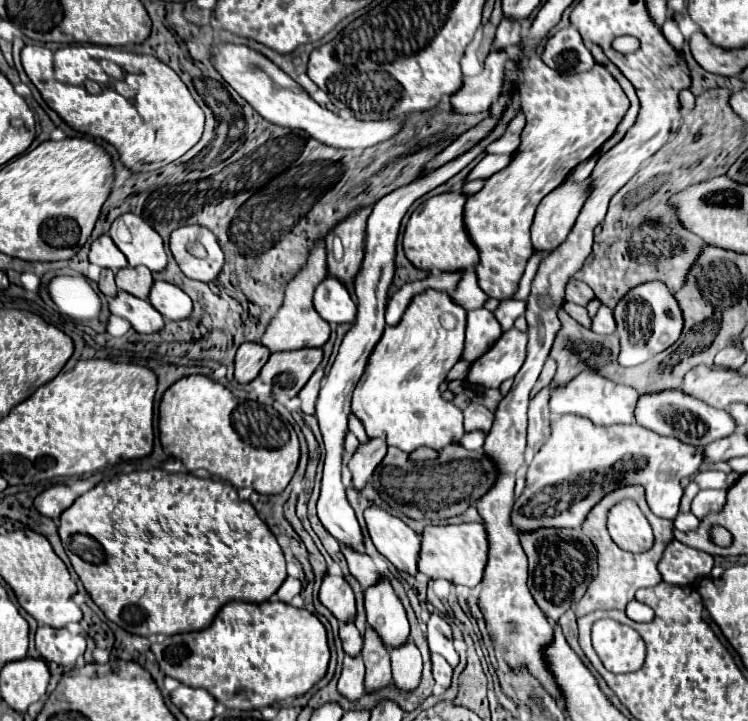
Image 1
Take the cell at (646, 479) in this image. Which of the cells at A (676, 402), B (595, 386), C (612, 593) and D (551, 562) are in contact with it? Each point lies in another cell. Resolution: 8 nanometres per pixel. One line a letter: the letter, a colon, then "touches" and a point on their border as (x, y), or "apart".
A: touches (668, 435)
B: touches (593, 422)
C: touches (644, 499)
D: touches (550, 527)

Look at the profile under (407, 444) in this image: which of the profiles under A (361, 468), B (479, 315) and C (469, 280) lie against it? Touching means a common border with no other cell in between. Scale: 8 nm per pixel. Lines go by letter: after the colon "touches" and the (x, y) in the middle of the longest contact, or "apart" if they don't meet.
A: touches (382, 437)
B: touches (464, 334)
C: touches (458, 302)

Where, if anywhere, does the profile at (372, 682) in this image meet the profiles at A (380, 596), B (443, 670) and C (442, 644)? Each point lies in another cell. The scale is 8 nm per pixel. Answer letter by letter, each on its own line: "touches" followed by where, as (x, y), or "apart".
A: touches (378, 637)
B: apart
C: apart

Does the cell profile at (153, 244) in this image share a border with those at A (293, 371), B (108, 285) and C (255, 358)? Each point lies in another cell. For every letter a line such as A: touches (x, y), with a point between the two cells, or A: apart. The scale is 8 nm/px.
A: apart
B: apart
C: apart

